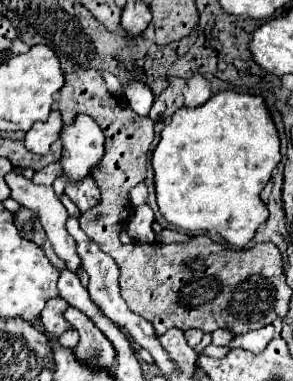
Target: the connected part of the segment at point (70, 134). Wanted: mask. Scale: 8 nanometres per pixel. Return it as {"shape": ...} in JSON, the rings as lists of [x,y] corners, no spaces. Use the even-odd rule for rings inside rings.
{"shape":[[[76,115],[70,125],[64,125],[60,133],[62,141],[62,167],[64,179],[56,179],[54,191],[62,197],[68,179],[84,179],[90,169],[100,161],[104,153],[104,135],[98,123],[88,115]]]}

